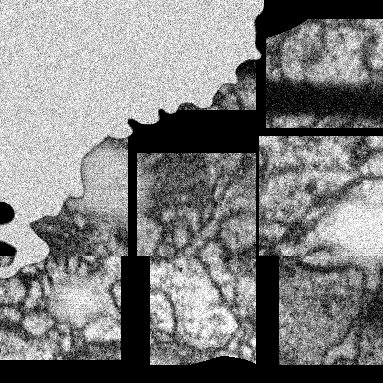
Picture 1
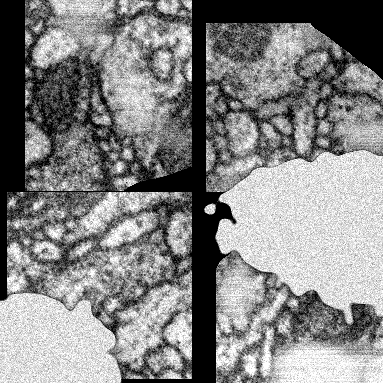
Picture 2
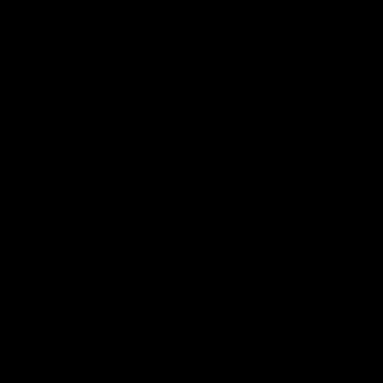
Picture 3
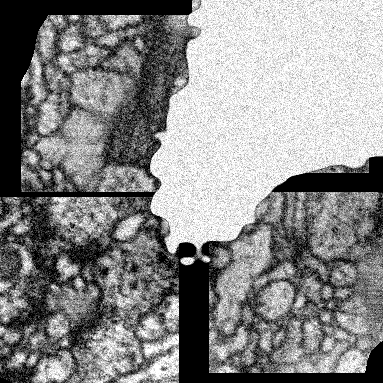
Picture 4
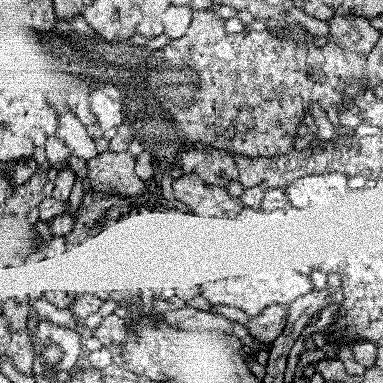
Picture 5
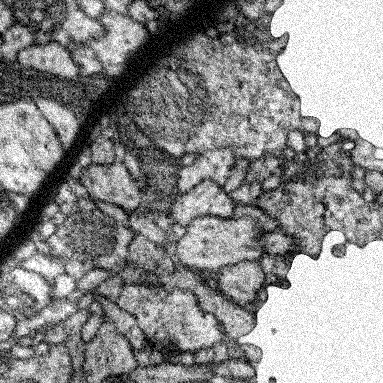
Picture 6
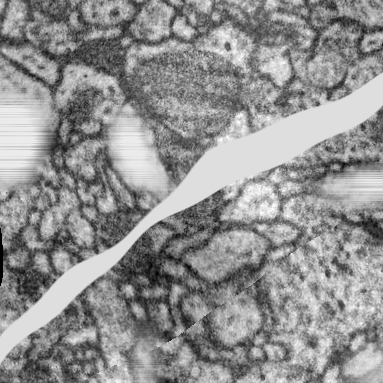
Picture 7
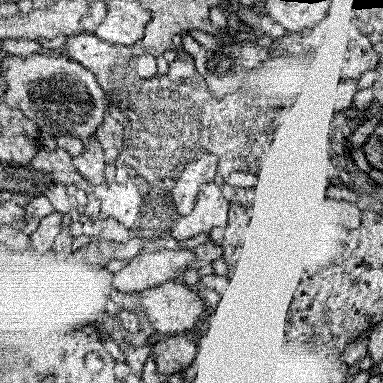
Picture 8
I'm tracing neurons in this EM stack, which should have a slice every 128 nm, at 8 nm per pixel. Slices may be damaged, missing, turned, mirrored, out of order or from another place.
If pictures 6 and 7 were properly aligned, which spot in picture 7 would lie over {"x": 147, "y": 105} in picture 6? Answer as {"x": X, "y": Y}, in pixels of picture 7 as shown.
{"x": 175, "y": 97}

